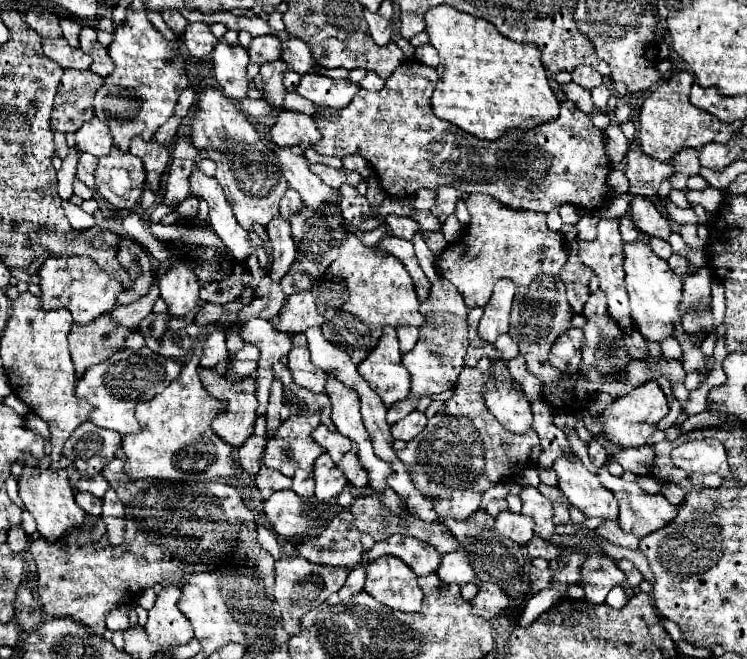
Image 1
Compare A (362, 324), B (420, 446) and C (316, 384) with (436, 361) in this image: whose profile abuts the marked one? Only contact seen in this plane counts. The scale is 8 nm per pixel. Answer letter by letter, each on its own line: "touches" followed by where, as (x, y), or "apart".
A: touches (421, 315)
B: touches (459, 375)
C: apart

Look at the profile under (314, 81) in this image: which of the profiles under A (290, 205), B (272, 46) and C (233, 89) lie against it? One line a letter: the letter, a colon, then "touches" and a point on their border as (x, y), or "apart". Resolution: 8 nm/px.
A: apart
B: apart
C: apart

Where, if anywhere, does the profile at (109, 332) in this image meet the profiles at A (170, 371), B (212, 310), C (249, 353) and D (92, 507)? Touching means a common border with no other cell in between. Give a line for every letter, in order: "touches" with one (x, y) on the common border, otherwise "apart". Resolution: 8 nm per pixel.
A: touches (99, 362)
B: apart
C: apart
D: apart

